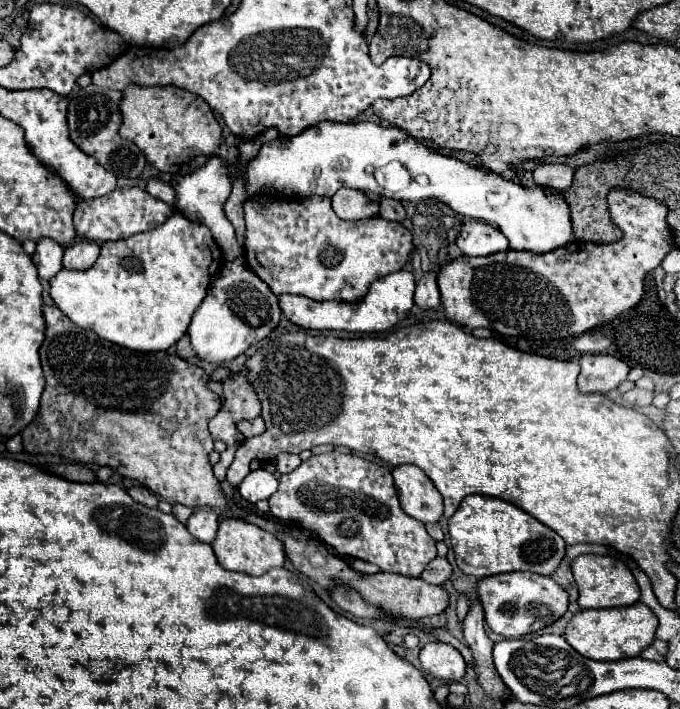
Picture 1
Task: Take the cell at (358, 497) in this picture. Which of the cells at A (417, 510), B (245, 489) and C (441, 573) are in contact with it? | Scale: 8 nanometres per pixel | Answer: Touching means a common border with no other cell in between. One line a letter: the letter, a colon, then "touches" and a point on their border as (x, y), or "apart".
A: touches (400, 504)
B: touches (275, 491)
C: touches (426, 565)

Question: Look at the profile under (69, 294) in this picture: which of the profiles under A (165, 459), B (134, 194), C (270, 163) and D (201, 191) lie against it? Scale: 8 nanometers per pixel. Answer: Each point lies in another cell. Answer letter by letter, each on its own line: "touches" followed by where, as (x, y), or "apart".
A: touches (101, 337)
B: touches (139, 231)
C: apart
D: touches (206, 227)

